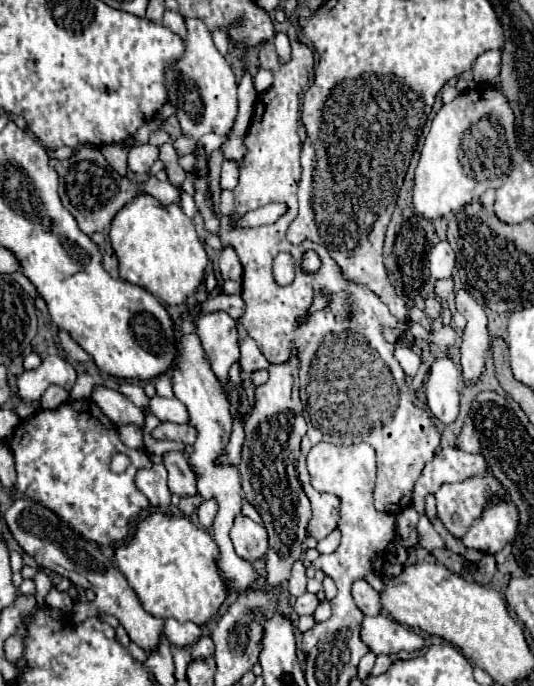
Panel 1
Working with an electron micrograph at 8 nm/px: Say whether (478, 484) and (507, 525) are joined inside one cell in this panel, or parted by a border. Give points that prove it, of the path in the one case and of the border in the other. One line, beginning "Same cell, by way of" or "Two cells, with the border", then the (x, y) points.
Two cells, with the border (462, 540), (470, 531), (471, 525), (477, 519), (480, 519), (480, 516), (483, 516), (487, 507), (490, 507), (494, 502), (508, 500)

